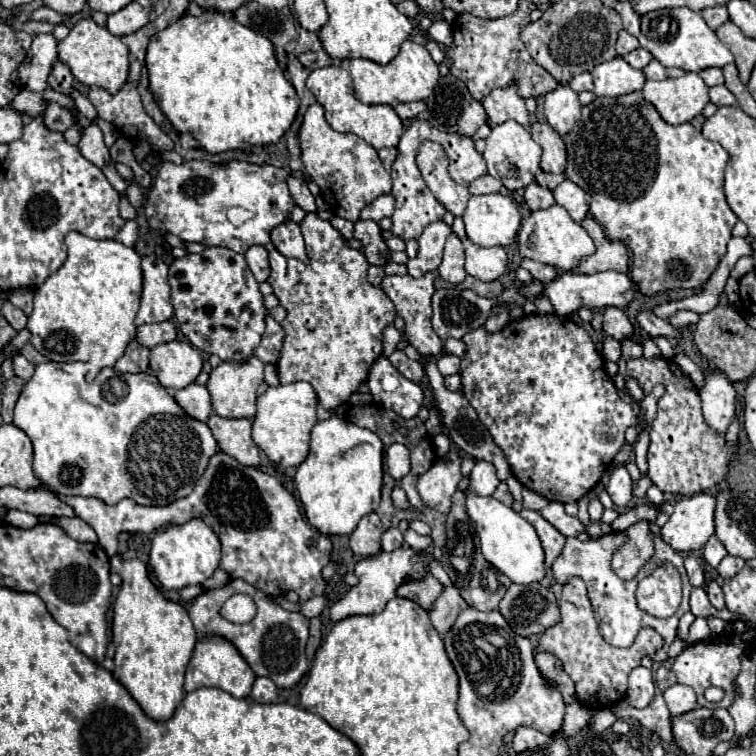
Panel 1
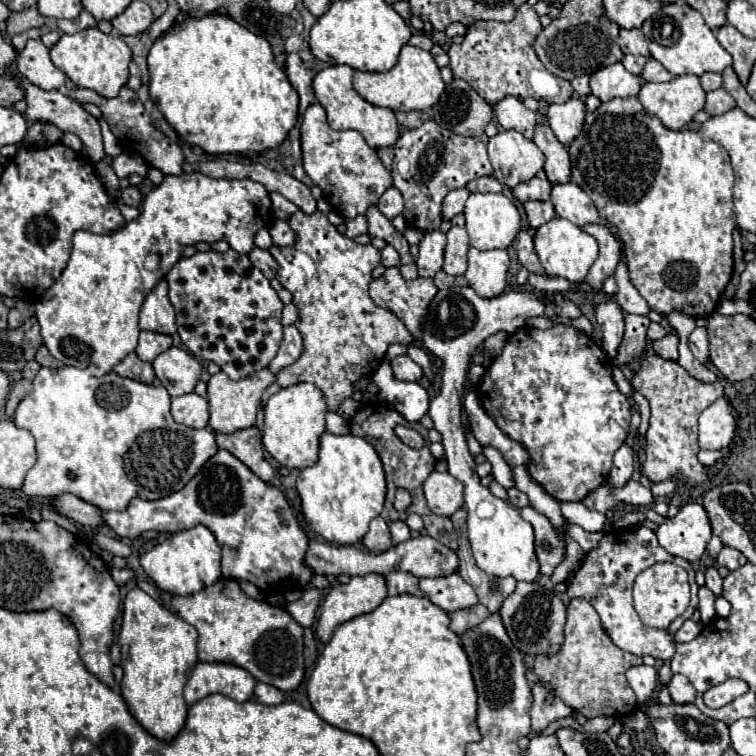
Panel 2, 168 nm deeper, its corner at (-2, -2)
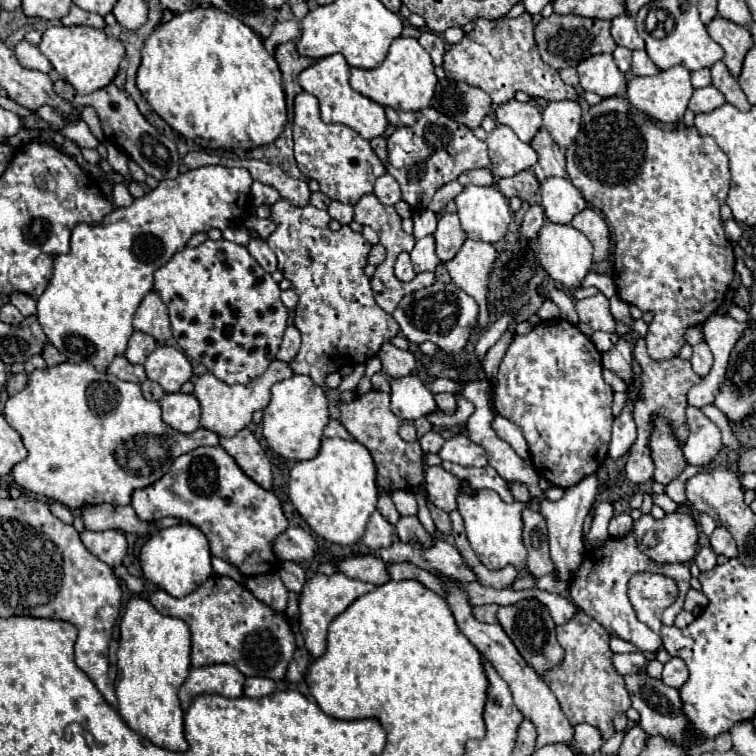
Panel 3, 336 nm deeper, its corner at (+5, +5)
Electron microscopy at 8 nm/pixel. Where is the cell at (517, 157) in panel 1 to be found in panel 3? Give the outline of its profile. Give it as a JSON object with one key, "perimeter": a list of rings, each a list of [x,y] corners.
{"perimeter":[[[496,126],[486,138],[492,158],[492,170],[496,176],[514,176],[522,170],[530,170],[536,164],[536,152],[530,144],[522,142],[508,126]]]}

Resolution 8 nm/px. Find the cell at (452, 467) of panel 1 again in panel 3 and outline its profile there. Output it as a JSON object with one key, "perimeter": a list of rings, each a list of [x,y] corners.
{"perimeter":[[[428,466],[424,476],[424,486],[428,492],[428,500],[444,512],[456,510],[456,496],[460,482],[454,474],[446,472],[442,466]]]}

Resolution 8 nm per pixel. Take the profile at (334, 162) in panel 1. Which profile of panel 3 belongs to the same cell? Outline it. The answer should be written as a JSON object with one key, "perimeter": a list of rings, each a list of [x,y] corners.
{"perimeter":[[[300,92],[294,100],[294,158],[300,172],[320,184],[330,200],[344,204],[356,204],[364,194],[370,194],[374,180],[386,172],[380,158],[358,132],[344,124],[326,124],[318,114],[318,100]]]}

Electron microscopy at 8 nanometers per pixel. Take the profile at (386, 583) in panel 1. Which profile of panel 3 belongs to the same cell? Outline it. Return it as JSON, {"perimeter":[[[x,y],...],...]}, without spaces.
{"perimeter":[[[336,572],[332,576],[314,574],[312,578],[306,580],[304,590],[300,594],[300,618],[298,618],[298,624],[300,624],[300,634],[304,636],[304,646],[312,654],[314,660],[320,658],[326,652],[326,630],[328,630],[328,624],[340,612],[344,612],[358,596],[362,596],[366,592],[372,592],[374,588],[376,588],[374,584],[366,584],[366,582],[354,580],[354,578],[348,578],[342,572]]]}

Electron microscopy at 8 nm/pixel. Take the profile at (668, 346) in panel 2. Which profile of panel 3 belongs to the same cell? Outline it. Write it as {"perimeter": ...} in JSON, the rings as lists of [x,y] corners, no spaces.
{"perimeter":[[[604,98],[582,114],[580,134],[566,148],[566,160],[572,184],[588,204],[602,210],[614,230],[614,284],[618,298],[654,314],[646,334],[650,358],[670,360],[678,356],[686,344],[686,330],[702,324],[718,310],[734,278],[734,252],[720,218],[720,206],[726,202],[730,188],[726,154],[714,138],[700,136],[696,128],[662,130],[628,100]]]}

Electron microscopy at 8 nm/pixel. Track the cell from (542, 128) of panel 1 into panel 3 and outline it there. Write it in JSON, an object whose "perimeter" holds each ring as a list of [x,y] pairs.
{"perimeter":[[[540,128],[538,130],[538,134],[530,142],[530,146],[538,154],[538,164],[544,168],[544,173],[547,178],[567,176],[564,150],[552,140],[552,136],[548,134],[546,128]]]}

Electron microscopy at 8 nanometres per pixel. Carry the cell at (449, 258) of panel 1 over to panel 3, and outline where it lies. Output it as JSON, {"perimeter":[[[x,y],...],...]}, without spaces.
{"perimeter":[[[440,214],[438,228],[434,232],[436,238],[436,254],[442,262],[448,262],[456,256],[466,240],[466,232],[460,226],[458,214]]]}

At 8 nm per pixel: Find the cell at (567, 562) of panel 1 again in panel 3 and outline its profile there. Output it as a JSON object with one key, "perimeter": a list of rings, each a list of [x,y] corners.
{"perimeter":[[[630,532],[626,538],[610,538],[602,548],[586,552],[580,570],[570,582],[570,596],[582,612],[586,612],[596,622],[600,622],[610,634],[616,634],[622,640],[630,640],[640,652],[656,652],[662,646],[662,640],[658,634],[652,634],[652,630],[648,630],[648,626],[636,618],[636,612],[628,600],[626,582],[622,582],[622,576],[628,574],[628,580],[630,580],[630,576],[634,576],[636,572],[648,570],[648,572],[658,572],[672,578],[678,584],[678,598],[670,608],[666,608],[666,618],[668,618],[666,622],[674,624],[676,614],[682,610],[684,596],[690,590],[690,570],[686,564],[664,564],[664,566],[654,564],[642,554],[632,534],[634,532]]]}

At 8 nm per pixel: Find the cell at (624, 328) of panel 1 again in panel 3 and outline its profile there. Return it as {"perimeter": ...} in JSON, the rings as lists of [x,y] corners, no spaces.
{"perimeter":[[[604,294],[576,300],[576,312],[578,312],[578,316],[580,316],[580,322],[590,324],[592,330],[614,332],[614,328],[616,328],[614,316],[612,316],[612,312],[610,312],[608,298],[606,298]]]}

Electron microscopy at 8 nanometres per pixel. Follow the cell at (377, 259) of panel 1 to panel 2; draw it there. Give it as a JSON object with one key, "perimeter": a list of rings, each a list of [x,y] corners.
{"perimeter":[[[361,215],[361,217],[355,217],[355,219],[347,219],[347,237],[357,237],[357,235],[363,235],[367,233],[367,219]]]}

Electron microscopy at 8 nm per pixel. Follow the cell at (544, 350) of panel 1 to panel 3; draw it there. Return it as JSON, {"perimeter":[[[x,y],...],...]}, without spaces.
{"perimeter":[[[550,320],[534,326],[526,336],[516,336],[502,358],[498,386],[492,388],[496,412],[522,428],[536,472],[564,490],[596,472],[608,458],[606,452],[614,420],[610,408],[612,396],[612,388],[602,378],[602,354],[598,354],[588,336],[566,320]]]}

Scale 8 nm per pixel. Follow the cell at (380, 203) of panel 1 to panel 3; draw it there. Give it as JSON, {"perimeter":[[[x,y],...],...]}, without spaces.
{"perimeter":[[[386,172],[380,178],[376,178],[374,182],[374,194],[382,204],[394,206],[396,202],[402,200],[402,192],[400,192],[400,184]]]}

